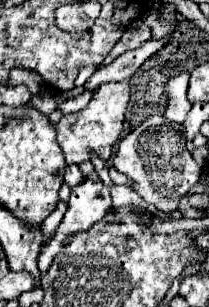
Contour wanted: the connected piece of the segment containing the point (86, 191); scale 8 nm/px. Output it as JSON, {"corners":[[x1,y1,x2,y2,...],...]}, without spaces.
{"corners":[[96,174,86,176,80,186,72,188,64,220,60,222,58,230,50,236,50,240,42,246,42,252,38,256,38,266,42,270,40,276,48,272,54,256,58,254,58,250,62,250,62,244,66,244,70,236,74,236,74,232,94,226,98,220,104,218,108,210,112,210,110,190,102,184]]}

